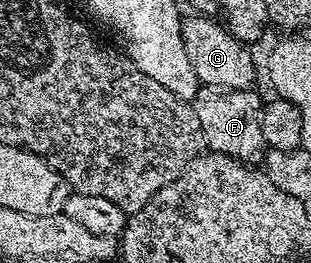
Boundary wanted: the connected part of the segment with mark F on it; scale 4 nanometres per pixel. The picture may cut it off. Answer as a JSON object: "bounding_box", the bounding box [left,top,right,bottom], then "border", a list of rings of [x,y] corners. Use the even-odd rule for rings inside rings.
{"bounding_box":[196,90,266,166],"border":[[[217,90],[213,96],[202,95],[196,101],[197,117],[199,118],[199,126],[203,137],[203,144],[208,151],[222,152],[225,156],[230,156],[232,160],[240,161],[242,164],[253,166],[258,162],[261,152],[266,151],[265,143],[263,142],[263,130],[261,129],[261,113],[259,109],[262,107],[263,100],[256,96],[256,91],[248,92],[230,92],[228,90]]]}

